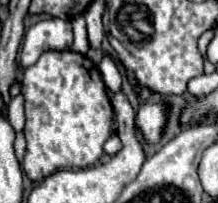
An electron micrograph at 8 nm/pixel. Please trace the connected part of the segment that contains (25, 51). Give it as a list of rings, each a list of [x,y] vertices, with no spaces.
[[[45,19],[35,23],[27,33],[21,47],[21,67],[33,65],[47,49],[65,51],[73,43],[73,29],[69,21]]]

